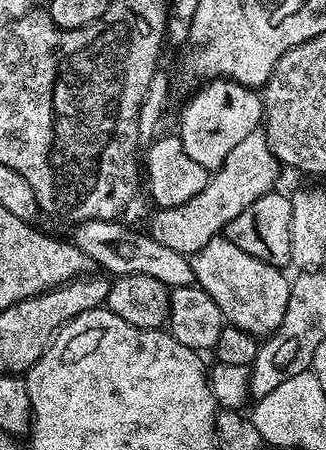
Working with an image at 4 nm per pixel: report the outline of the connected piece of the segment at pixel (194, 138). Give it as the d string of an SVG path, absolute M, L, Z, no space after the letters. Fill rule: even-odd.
M211 79L186 103L182 111L180 138L192 161L208 169L216 169L248 137L248 133L259 130L264 119L261 94L255 88L245 87L231 79Z

